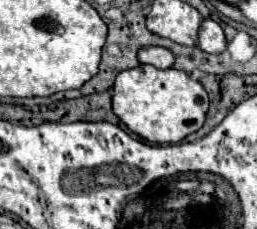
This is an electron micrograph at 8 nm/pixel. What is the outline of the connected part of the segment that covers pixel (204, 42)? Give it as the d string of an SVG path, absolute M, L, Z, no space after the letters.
M210 18L202 20L198 30L198 48L202 48L208 54L220 54L226 50L226 36L218 22Z

